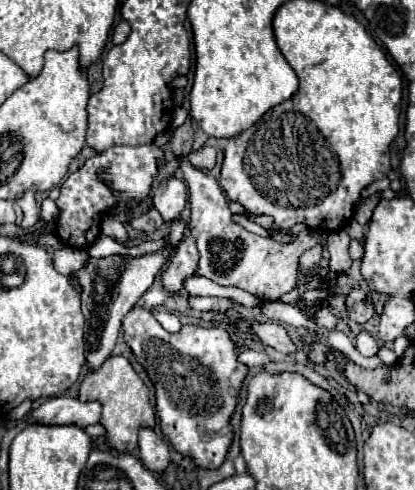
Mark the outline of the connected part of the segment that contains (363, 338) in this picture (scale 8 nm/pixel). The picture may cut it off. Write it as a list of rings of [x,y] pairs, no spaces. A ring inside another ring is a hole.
[[[361,332],[361,334],[357,336],[355,348],[357,348],[363,356],[377,356],[377,352],[379,352],[379,346],[377,346],[375,338],[373,338],[371,334],[367,334],[367,332]]]

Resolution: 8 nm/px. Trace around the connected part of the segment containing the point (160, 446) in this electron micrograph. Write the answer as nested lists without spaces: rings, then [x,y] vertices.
[[[139,428],[139,458],[151,472],[163,472],[169,464],[169,446],[153,428]]]

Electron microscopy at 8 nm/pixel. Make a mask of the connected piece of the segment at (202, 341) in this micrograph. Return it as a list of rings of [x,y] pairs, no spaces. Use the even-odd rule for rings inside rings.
[[[135,306],[127,312],[123,318],[123,338],[127,346],[133,350],[141,366],[145,366],[149,378],[155,384],[155,398],[157,398],[157,412],[159,412],[159,426],[161,432],[169,438],[173,448],[189,456],[197,466],[203,468],[219,468],[225,460],[225,454],[229,450],[233,430],[229,426],[229,418],[235,410],[237,392],[241,386],[243,376],[247,374],[247,366],[237,362],[237,354],[243,350],[243,346],[235,344],[227,330],[223,328],[199,328],[199,326],[183,326],[181,332],[171,334],[161,328],[161,324],[155,320],[153,312]]]

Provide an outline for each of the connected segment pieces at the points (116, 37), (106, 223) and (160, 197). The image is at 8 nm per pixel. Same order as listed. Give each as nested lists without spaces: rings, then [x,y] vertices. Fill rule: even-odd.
[[[119,22],[119,24],[115,26],[115,30],[113,30],[113,36],[111,36],[111,40],[113,40],[113,44],[123,44],[123,42],[127,40],[127,36],[129,36],[129,32],[131,32],[131,28],[129,28],[129,24],[127,24],[127,22]]]
[[[105,216],[103,222],[101,222],[101,234],[109,236],[109,238],[115,238],[117,242],[125,242],[125,240],[127,240],[127,230],[125,230],[125,226],[123,226],[119,220],[109,218],[109,216]]]
[[[177,176],[167,178],[153,190],[153,206],[159,210],[165,222],[179,218],[187,204],[187,186]]]

